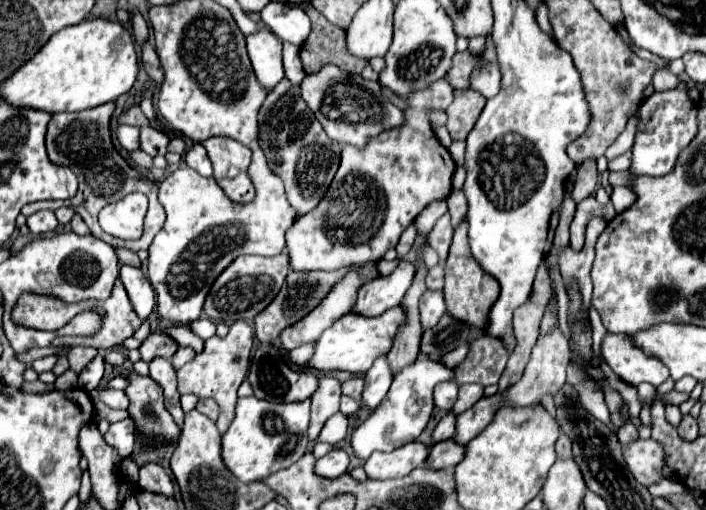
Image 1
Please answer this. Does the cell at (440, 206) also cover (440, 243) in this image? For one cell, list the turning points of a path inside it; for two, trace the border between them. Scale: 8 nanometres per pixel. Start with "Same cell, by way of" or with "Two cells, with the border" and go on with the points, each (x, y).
Two cells, with the border (426, 237), (429, 230), (432, 230), (438, 222), (438, 219), (449, 212)

